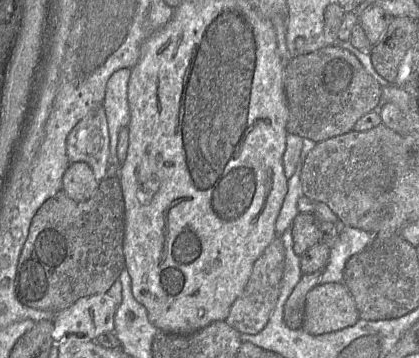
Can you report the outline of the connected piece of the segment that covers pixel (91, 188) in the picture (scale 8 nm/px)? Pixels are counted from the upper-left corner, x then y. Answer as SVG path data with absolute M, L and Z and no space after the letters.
M70 163L62 178L62 191L73 200L84 201L96 193L98 183L87 163Z

